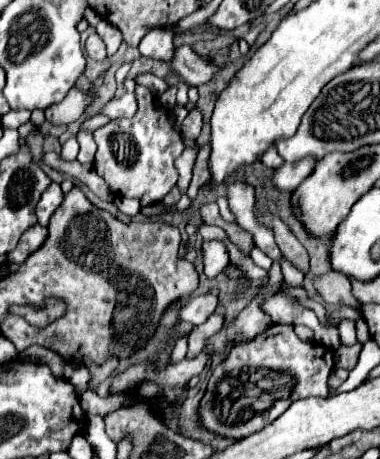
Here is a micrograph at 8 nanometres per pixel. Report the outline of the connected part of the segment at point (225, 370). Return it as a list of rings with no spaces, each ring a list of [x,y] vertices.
[[[272,324],[268,330],[264,330],[260,336],[250,340],[248,344],[232,348],[230,356],[216,366],[212,372],[212,378],[208,382],[206,394],[200,402],[200,420],[202,424],[218,432],[222,436],[230,438],[246,438],[264,426],[272,424],[278,416],[282,416],[288,406],[300,398],[310,398],[310,396],[326,396],[328,394],[328,376],[334,368],[334,352],[326,350],[318,342],[304,342],[296,336],[294,326],[282,326],[282,324]]]

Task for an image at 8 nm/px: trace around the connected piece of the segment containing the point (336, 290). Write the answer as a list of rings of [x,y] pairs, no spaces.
[[[330,272],[330,276],[322,276],[316,280],[318,292],[322,294],[324,302],[328,304],[346,304],[360,310],[360,302],[352,294],[350,278],[338,272]]]

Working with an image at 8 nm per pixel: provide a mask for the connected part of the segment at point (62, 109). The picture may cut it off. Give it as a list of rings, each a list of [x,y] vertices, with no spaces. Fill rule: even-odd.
[[[72,88],[62,102],[46,108],[46,118],[52,120],[54,124],[70,124],[80,118],[80,114],[90,104],[90,100],[92,98],[88,92],[84,94],[78,88]]]

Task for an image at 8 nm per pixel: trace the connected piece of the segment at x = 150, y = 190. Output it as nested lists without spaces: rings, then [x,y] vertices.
[[[136,86],[134,94],[138,100],[138,110],[132,118],[110,120],[94,132],[94,140],[98,144],[94,168],[116,196],[136,198],[142,206],[146,206],[162,202],[162,198],[176,184],[178,172],[174,168],[174,160],[182,154],[184,142],[172,124],[172,114],[156,102],[150,88]]]

